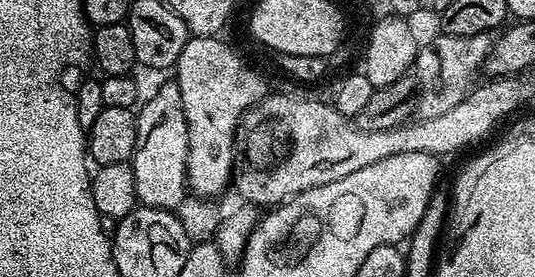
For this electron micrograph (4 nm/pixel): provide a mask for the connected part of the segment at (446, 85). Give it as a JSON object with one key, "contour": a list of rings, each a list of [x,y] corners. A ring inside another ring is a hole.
{"contour":[[[439,33],[430,43],[423,45],[414,57],[412,67],[413,77],[416,79],[416,114],[419,119],[432,116],[444,116],[456,108],[470,95],[475,85],[474,77],[486,65],[490,57],[490,50],[494,47],[495,39],[490,34],[477,34],[476,36],[448,36]]]}

